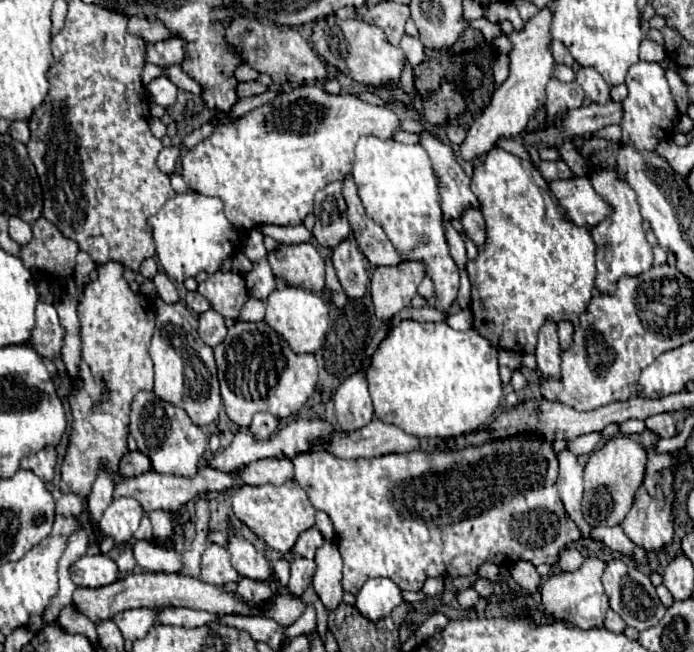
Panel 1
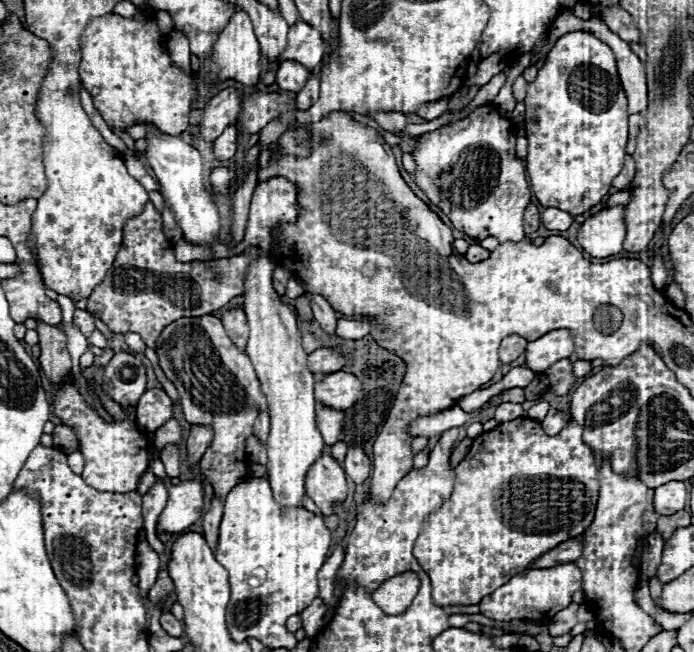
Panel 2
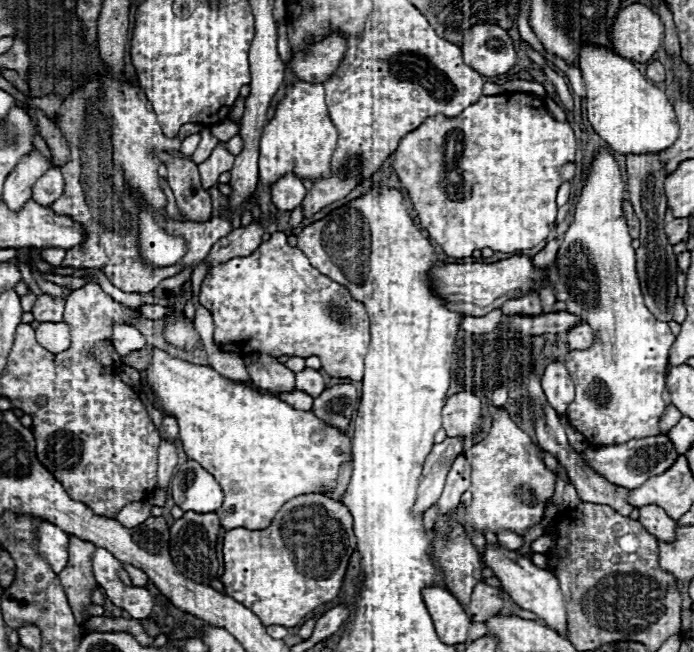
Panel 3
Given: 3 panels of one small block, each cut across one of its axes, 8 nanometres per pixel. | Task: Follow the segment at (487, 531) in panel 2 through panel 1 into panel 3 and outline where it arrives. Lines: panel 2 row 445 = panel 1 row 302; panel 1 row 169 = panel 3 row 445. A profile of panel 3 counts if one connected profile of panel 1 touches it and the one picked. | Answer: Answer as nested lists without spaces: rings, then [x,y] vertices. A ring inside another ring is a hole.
[[[490,404],[492,428],[488,436],[464,452],[472,464],[472,504],[468,508],[468,520],[478,530],[512,530],[524,534],[530,526],[542,520],[544,500],[552,498],[554,474],[538,458],[538,446],[532,444],[530,436],[518,428],[518,424],[506,414],[504,408]]]

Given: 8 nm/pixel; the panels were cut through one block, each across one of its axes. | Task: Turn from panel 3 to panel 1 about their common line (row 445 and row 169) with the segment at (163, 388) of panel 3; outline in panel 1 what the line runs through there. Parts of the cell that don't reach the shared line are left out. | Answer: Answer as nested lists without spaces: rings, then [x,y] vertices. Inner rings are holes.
[[[300,86],[292,92],[280,94],[272,104],[250,110],[232,124],[214,128],[212,136],[188,150],[188,154],[182,158],[182,178],[190,190],[204,196],[222,198],[228,218],[244,230],[252,230],[258,224],[298,226],[314,210],[314,194],[326,184],[344,180],[350,174],[358,138],[376,136],[380,140],[388,140],[398,130],[398,124],[400,120],[394,110],[368,104],[354,94],[332,96],[320,86]]]

